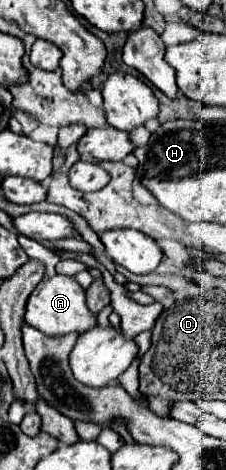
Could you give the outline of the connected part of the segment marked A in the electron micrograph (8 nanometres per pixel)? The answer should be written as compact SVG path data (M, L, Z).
M53 276L47 282L41 282L27 300L25 322L47 336L63 336L69 332L83 334L97 324L97 316L85 304L85 290L71 276Z

